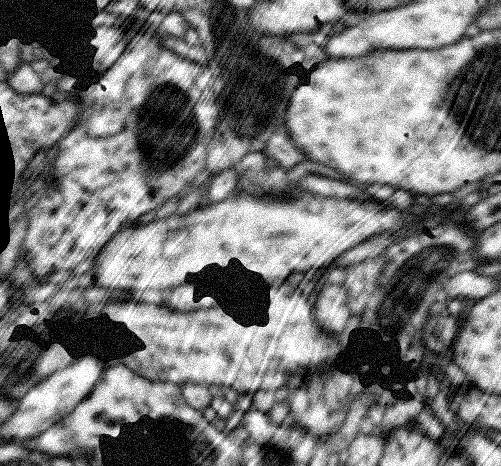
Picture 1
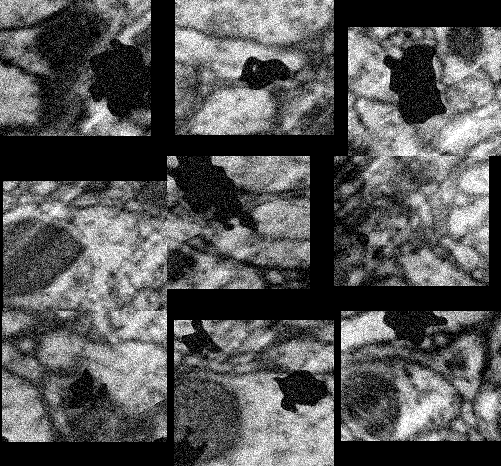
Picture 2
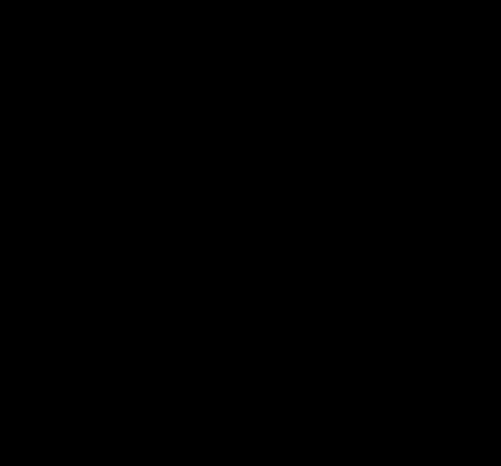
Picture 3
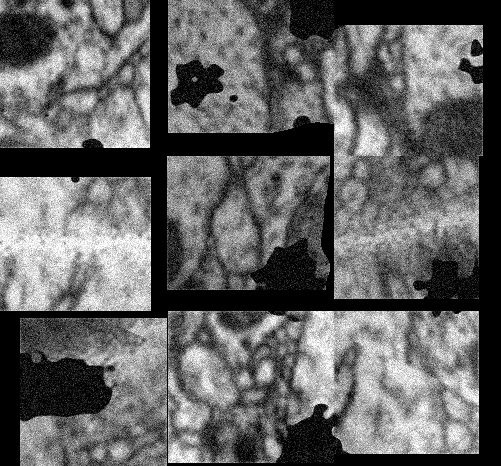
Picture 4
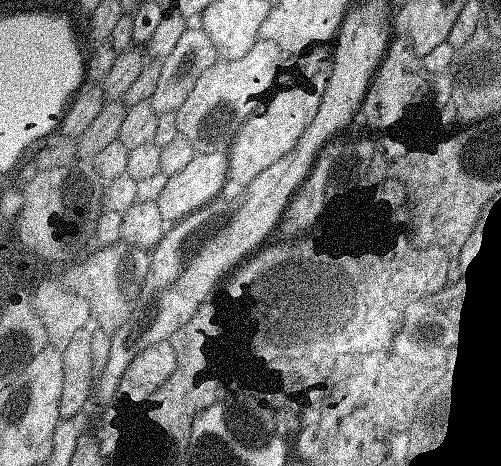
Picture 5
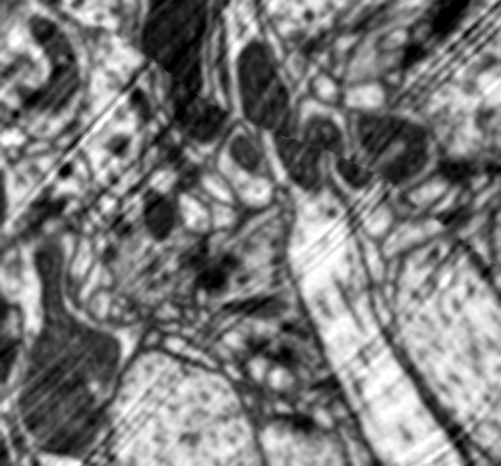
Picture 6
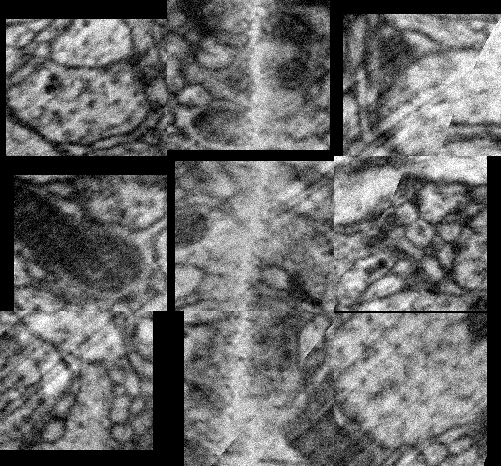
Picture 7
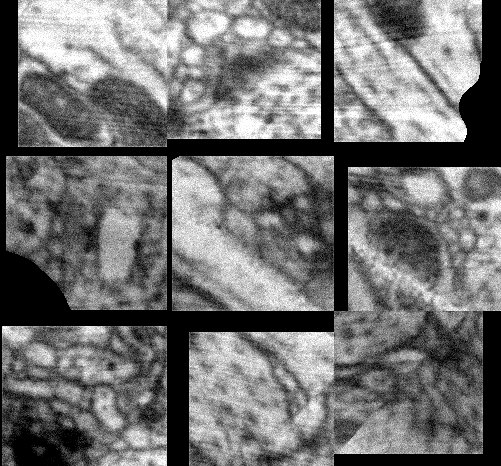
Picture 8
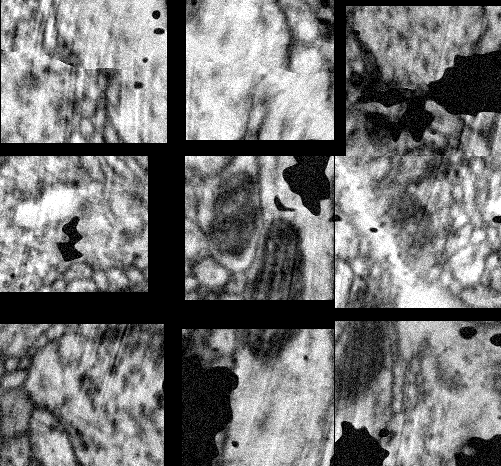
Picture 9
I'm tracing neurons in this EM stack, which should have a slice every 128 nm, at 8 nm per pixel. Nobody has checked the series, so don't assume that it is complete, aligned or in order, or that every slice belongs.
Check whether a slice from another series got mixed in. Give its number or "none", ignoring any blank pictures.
5

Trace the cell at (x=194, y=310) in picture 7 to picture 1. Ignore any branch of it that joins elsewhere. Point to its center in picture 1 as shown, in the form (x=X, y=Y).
(x=331, y=306)

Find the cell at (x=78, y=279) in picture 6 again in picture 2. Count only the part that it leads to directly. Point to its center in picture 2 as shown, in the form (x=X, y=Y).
(x=377, y=403)

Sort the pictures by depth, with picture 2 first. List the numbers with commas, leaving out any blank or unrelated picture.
2, 1, 4, 9, 8, 6, 7

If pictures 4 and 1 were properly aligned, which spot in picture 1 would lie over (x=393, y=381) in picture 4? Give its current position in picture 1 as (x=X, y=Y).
(x=186, y=245)

